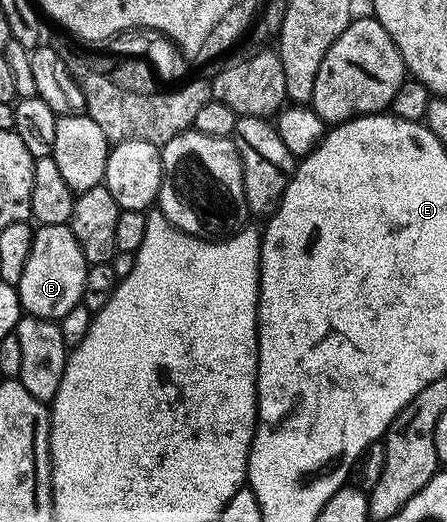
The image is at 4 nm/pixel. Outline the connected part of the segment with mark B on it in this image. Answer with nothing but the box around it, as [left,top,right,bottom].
[16,225,90,320]

